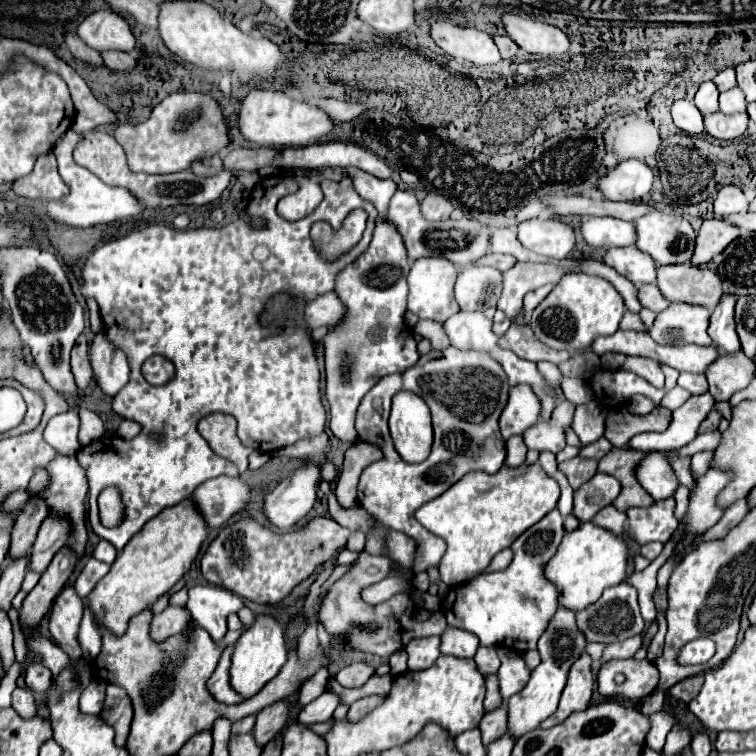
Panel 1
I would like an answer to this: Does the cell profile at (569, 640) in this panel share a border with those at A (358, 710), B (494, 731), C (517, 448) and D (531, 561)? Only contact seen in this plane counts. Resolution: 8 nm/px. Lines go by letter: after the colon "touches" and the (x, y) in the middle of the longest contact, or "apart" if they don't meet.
A: apart
B: touches (506, 717)
C: apart
D: touches (546, 627)

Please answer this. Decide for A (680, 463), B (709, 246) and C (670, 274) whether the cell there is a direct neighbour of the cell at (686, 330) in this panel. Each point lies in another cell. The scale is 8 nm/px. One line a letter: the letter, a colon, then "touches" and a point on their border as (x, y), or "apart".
A: apart
B: apart
C: touches (699, 305)

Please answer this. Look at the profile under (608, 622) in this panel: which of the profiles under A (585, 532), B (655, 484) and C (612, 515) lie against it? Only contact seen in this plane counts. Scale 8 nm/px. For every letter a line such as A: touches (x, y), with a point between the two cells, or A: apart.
A: touches (599, 596)
B: apart
C: apart

